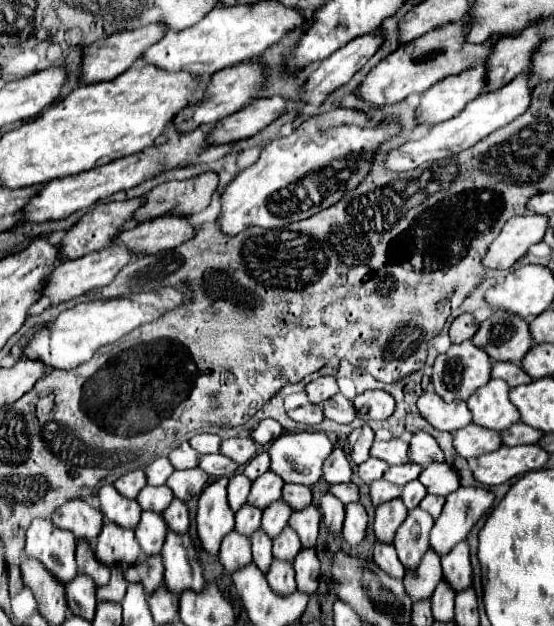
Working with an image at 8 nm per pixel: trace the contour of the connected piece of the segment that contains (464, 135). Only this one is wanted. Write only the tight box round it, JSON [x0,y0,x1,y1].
[386,70,532,172]

